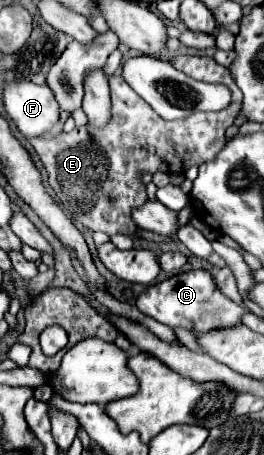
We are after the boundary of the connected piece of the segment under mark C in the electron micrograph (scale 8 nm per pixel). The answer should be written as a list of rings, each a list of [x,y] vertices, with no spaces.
[[[194,269],[178,273],[162,283],[148,285],[140,297],[136,299],[136,307],[156,319],[158,323],[164,323],[172,329],[184,327],[194,329],[196,333],[210,333],[210,329],[228,329],[242,323],[242,315],[246,313],[244,307],[236,305],[232,299],[228,299],[214,283],[214,275],[206,269]]]

